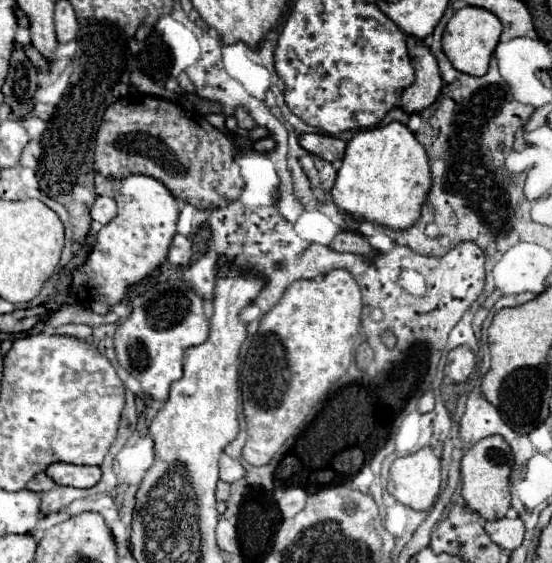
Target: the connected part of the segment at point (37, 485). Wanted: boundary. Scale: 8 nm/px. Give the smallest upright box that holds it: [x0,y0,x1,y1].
[27,473,55,491]

